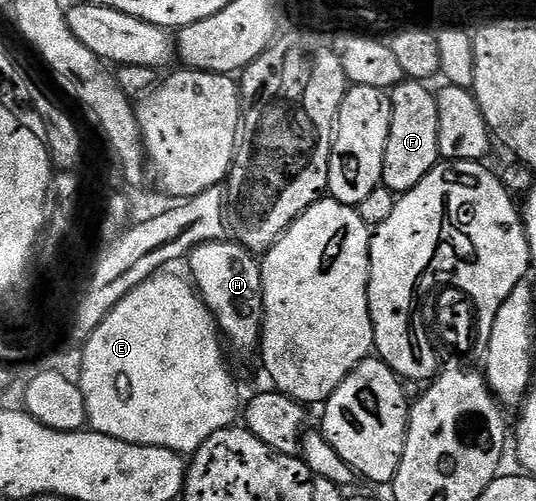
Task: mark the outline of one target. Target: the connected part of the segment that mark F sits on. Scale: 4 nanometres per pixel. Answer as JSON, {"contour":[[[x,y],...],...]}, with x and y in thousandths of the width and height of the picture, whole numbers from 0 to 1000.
{"contour":[[[757,158],[729,174],[724,188],[731,202],[731,250],[724,257],[724,297],[716,297],[716,337],[711,371],[733,381],[737,391],[765,381],[821,321],[817,299],[817,236],[813,188],[800,182],[793,164]]]}

